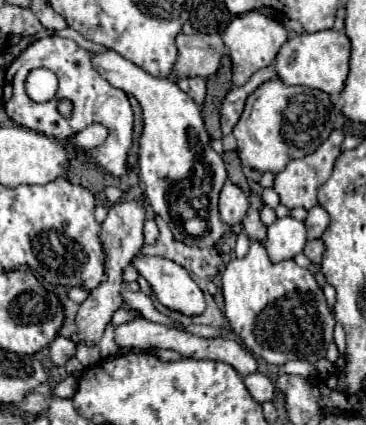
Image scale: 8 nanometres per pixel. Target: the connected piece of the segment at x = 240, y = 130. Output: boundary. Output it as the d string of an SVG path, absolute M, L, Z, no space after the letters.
M280 79L264 81L248 99L242 117L234 125L232 135L238 141L238 157L242 167L260 173L280 173L292 159L314 153L334 129L334 105L324 91L310 87L288 87Z

